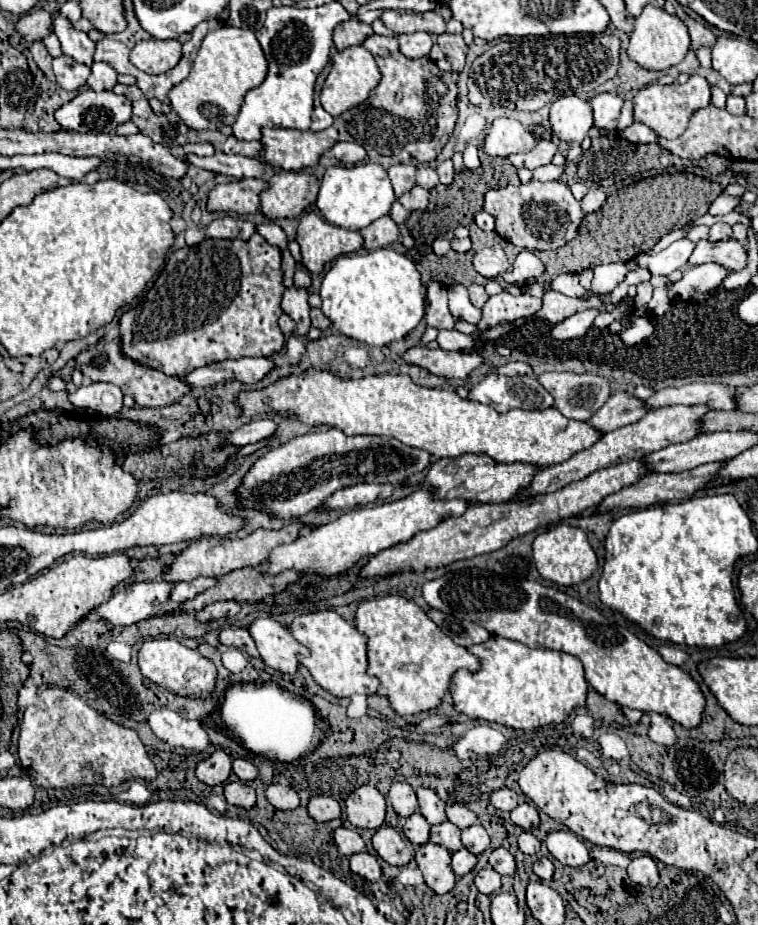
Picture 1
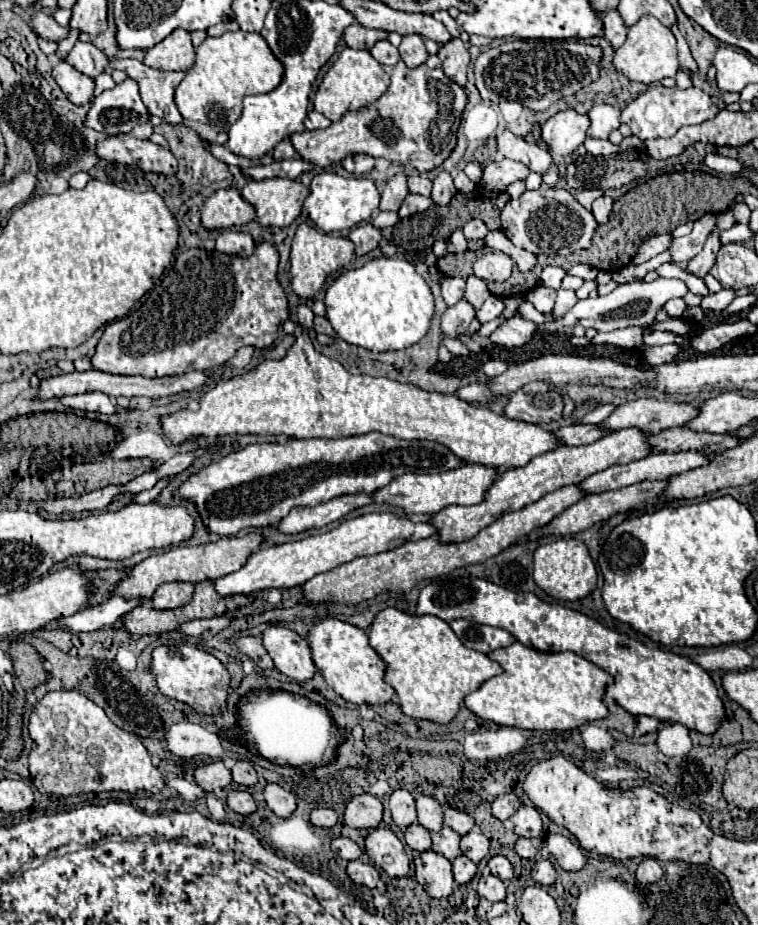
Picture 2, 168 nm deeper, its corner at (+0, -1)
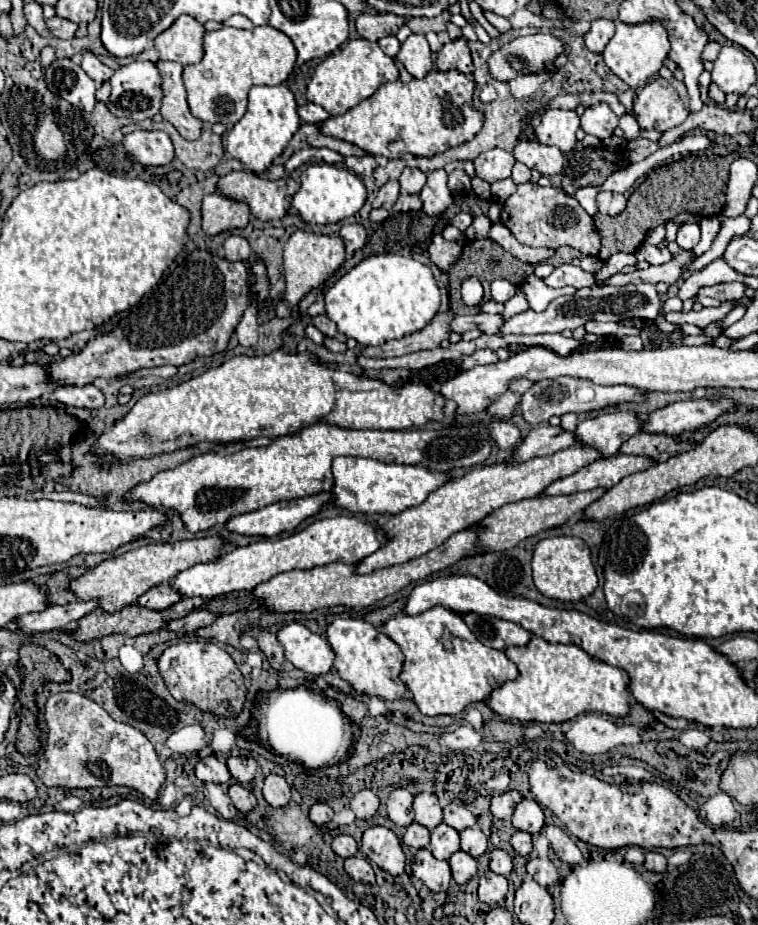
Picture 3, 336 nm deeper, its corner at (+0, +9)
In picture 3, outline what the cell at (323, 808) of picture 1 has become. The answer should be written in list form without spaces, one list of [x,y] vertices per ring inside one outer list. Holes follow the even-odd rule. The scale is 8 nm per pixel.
[[[316,802],[316,804],[310,808],[310,820],[312,820],[314,824],[324,824],[324,822],[332,820],[332,816],[334,816],[334,810],[332,810],[328,804],[324,804],[324,802]]]

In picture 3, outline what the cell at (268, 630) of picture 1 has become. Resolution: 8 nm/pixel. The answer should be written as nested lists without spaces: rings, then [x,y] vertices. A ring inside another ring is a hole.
[[[298,622],[286,624],[276,638],[284,648],[284,656],[296,668],[314,676],[326,674],[332,668],[332,648],[328,648],[328,642],[320,634],[310,632],[306,626]]]

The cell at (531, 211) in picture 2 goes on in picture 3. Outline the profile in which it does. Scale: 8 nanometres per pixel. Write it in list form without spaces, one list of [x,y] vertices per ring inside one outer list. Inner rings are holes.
[[[534,182],[518,184],[518,190],[504,202],[500,220],[516,236],[516,240],[526,246],[542,246],[552,250],[560,246],[572,246],[588,256],[596,256],[600,250],[600,236],[592,216],[578,204],[574,196],[568,196],[562,188],[542,188]]]

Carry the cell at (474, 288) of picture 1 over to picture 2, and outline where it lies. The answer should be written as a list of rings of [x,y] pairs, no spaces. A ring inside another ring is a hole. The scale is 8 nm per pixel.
[[[460,300],[456,306],[450,306],[444,314],[442,314],[442,324],[440,324],[440,330],[444,336],[448,338],[458,338],[460,334],[464,334],[470,326],[470,322],[474,320],[476,312],[474,308],[470,306],[468,300]]]

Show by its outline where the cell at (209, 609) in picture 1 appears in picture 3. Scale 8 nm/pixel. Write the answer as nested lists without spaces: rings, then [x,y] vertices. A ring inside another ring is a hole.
[[[196,610],[196,612],[190,612],[184,618],[172,620],[168,624],[168,630],[174,630],[174,632],[196,632],[198,628],[210,626],[214,620],[216,620],[216,614],[212,614],[208,610]]]

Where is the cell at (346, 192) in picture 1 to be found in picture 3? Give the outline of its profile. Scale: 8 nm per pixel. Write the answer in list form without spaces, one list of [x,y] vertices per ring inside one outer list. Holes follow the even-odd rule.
[[[312,164],[300,176],[300,190],[292,196],[292,206],[300,212],[306,222],[330,224],[342,218],[354,216],[366,202],[366,186],[362,178],[346,168],[336,168],[332,164]]]

